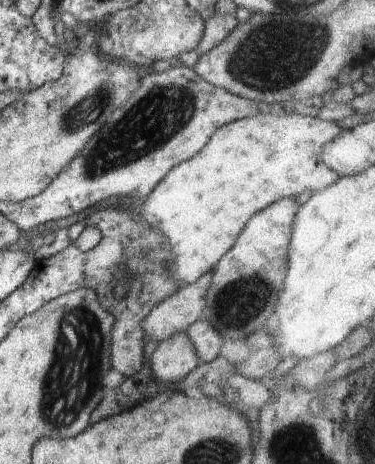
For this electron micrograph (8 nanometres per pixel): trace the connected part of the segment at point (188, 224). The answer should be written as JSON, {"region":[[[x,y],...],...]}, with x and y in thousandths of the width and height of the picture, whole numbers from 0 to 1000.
{"region":[[[733,241],[715,250],[645,254],[589,272],[517,341],[464,358],[464,366],[453,366],[453,375],[443,375],[443,384],[411,405],[395,431],[381,431],[389,453],[373,466],[389,470],[403,498],[427,491],[440,511],[448,509],[445,519],[467,552],[451,588],[480,612],[523,608],[541,591],[568,582],[592,552],[624,530],[645,494],[683,457],[755,427],[795,422],[811,409],[837,416],[896,392],[907,379],[864,353],[859,319],[909,287],[915,278],[907,267],[797,241],[747,248]]]}

